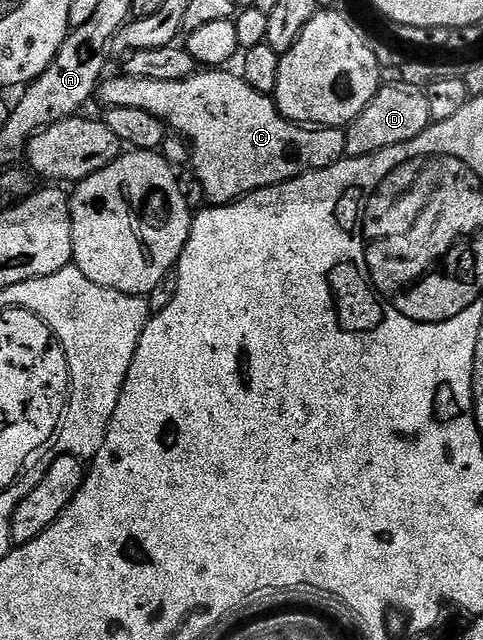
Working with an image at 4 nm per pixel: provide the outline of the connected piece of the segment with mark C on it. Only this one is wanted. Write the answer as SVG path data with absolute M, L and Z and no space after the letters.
M197 71L186 79L134 79L109 76L98 90L98 101L108 109L133 108L146 111L164 122L169 130L177 129L192 144L190 161L196 168L196 177L213 206L231 205L249 193L301 177L303 173L318 171L345 160L346 132L340 127L309 127L287 121L280 114L275 100L269 94L254 91L243 76L228 71Z

